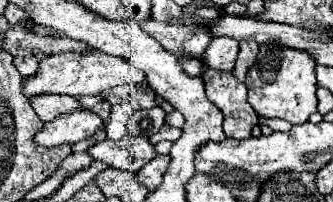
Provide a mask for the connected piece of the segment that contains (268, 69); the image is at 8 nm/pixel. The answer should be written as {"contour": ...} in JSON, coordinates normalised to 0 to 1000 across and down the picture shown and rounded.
{"contour":[[[838,218],[778,228],[766,337],[742,376],[742,505],[790,584],[850,584],[874,614],[910,614],[940,554],[952,554],[952,401],[946,297],[880,238],[838,238]]]}

